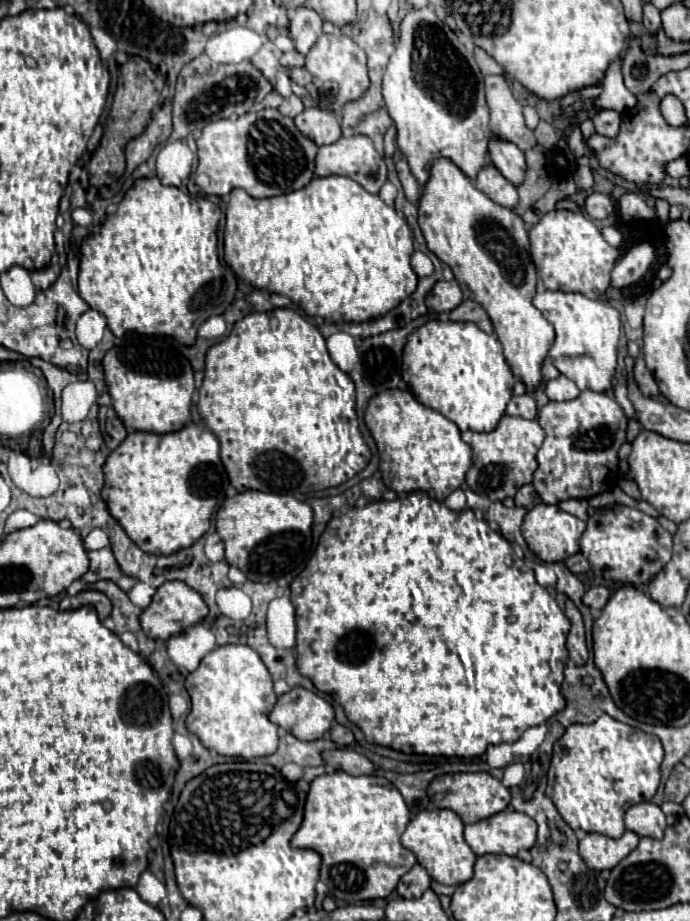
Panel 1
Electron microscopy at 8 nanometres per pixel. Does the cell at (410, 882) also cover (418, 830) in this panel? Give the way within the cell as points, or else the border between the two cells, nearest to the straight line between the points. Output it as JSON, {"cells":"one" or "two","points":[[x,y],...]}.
{"cells":"two","points":[[417,863],[421,864],[426,869],[426,872],[428,872],[430,878],[433,879],[433,881]]}

